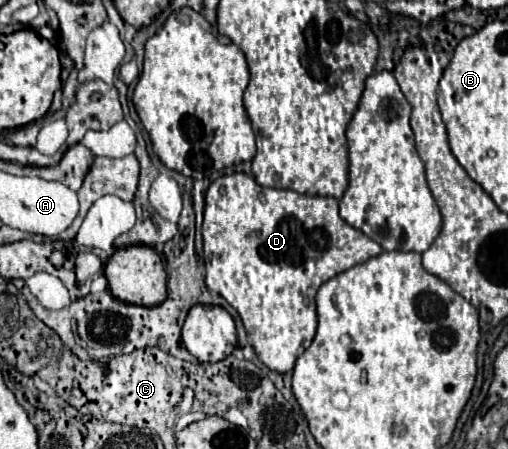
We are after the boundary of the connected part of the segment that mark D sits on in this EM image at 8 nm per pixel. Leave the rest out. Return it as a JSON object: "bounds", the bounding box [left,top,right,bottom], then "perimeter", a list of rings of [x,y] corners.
{"bounds":[202,174,382,374],"perimeter":[[[230,174],[230,176],[220,176],[216,178],[210,188],[206,190],[206,208],[204,208],[204,224],[202,224],[202,236],[204,236],[204,262],[206,262],[206,286],[210,292],[218,292],[232,308],[238,310],[246,332],[248,332],[248,342],[254,346],[256,356],[260,358],[260,362],[264,362],[270,370],[280,372],[280,374],[290,374],[294,370],[294,362],[296,358],[310,346],[314,334],[316,334],[316,302],[314,296],[320,288],[320,284],[324,284],[326,280],[334,278],[336,274],[366,262],[368,258],[374,258],[382,252],[382,248],[370,240],[368,236],[364,236],[364,232],[360,232],[358,228],[352,228],[348,222],[344,222],[338,214],[338,200],[336,198],[324,198],[324,196],[308,196],[308,194],[298,194],[294,190],[288,188],[264,188],[260,186],[252,176],[248,174]]]}

